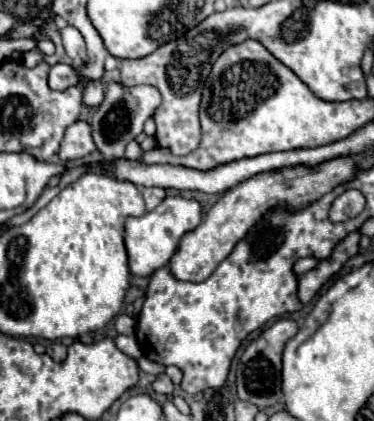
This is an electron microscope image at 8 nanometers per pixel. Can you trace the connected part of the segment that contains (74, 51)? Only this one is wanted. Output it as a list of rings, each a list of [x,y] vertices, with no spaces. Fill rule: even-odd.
[[[74,27],[62,29],[62,41],[64,41],[64,49],[66,49],[68,57],[72,59],[74,67],[84,65],[84,61],[86,61],[86,45],[84,45],[84,39],[82,39],[80,31],[74,29]]]

